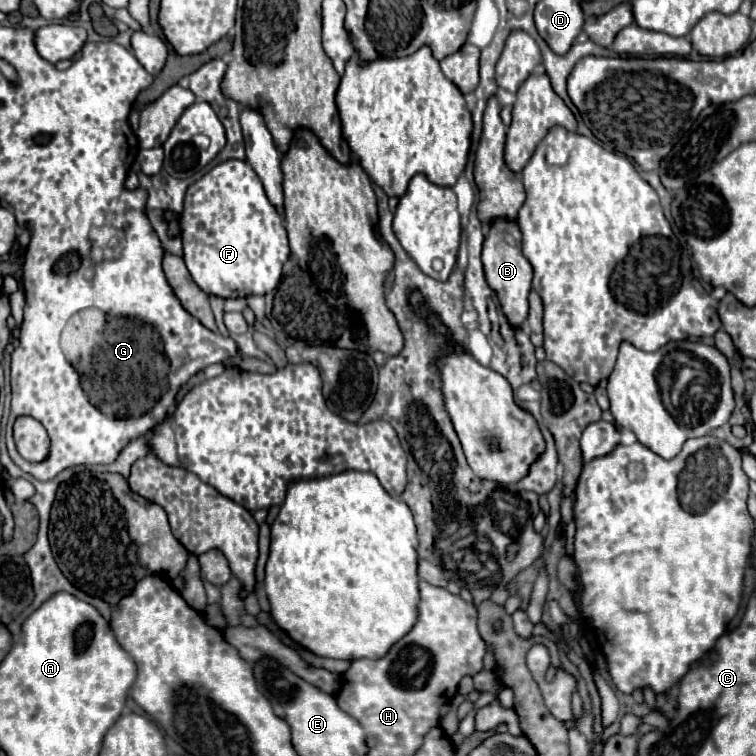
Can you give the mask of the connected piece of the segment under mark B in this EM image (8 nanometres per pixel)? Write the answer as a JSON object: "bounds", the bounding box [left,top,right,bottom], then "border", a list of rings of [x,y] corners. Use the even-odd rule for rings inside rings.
{"bounds":[483,218,533,328],"border":[[[495,218],[491,222],[491,228],[483,242],[483,266],[485,266],[487,284],[497,292],[507,320],[515,328],[519,328],[521,322],[527,318],[527,310],[529,310],[527,296],[531,290],[533,268],[531,268],[529,260],[521,254],[521,232],[519,232],[519,226],[515,220]]]}

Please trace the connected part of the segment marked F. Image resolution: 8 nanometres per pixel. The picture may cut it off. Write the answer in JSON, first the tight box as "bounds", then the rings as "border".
{"bounds":[181,160,289,298],"border":[[[225,160],[221,164],[217,164],[215,168],[211,168],[201,180],[197,180],[195,184],[191,184],[187,188],[187,194],[185,194],[185,208],[183,208],[183,214],[181,214],[181,238],[183,238],[183,260],[187,264],[187,270],[191,272],[195,284],[207,292],[207,294],[215,294],[215,296],[221,296],[221,298],[247,298],[247,296],[263,296],[263,294],[269,294],[271,290],[277,288],[279,280],[281,280],[281,268],[289,256],[289,244],[287,244],[287,230],[285,230],[283,218],[281,214],[277,212],[277,208],[269,202],[267,194],[265,194],[265,188],[259,180],[259,176],[255,174],[255,170],[251,168],[249,162],[245,160]]]}

